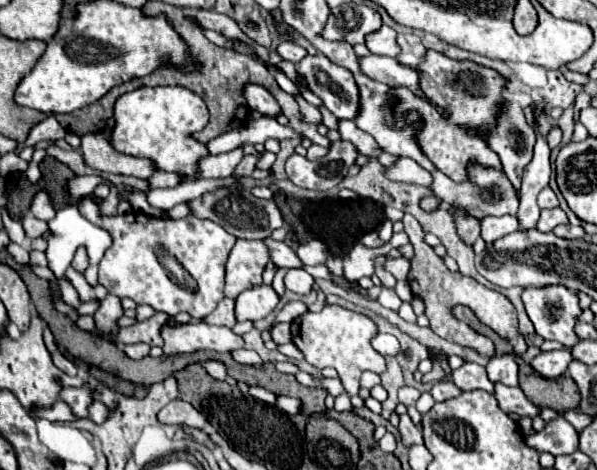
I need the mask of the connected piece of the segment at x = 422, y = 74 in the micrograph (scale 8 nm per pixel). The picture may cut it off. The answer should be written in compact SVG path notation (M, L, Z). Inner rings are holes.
M427 49L425 55L411 63L409 67L419 73L419 91L423 95L415 95L407 87L391 87L389 95L393 101L393 129L403 129L407 123L407 113L417 111L421 117L421 127L417 129L417 143L421 151L429 157L429 161L443 171L453 181L467 181L469 163L483 165L487 169L503 169L499 155L489 149L487 137L497 125L497 117L503 111L505 97L503 91L507 87L507 79L499 75L495 69L483 67L475 61L457 61ZM473 127L477 135L469 135L467 129Z

